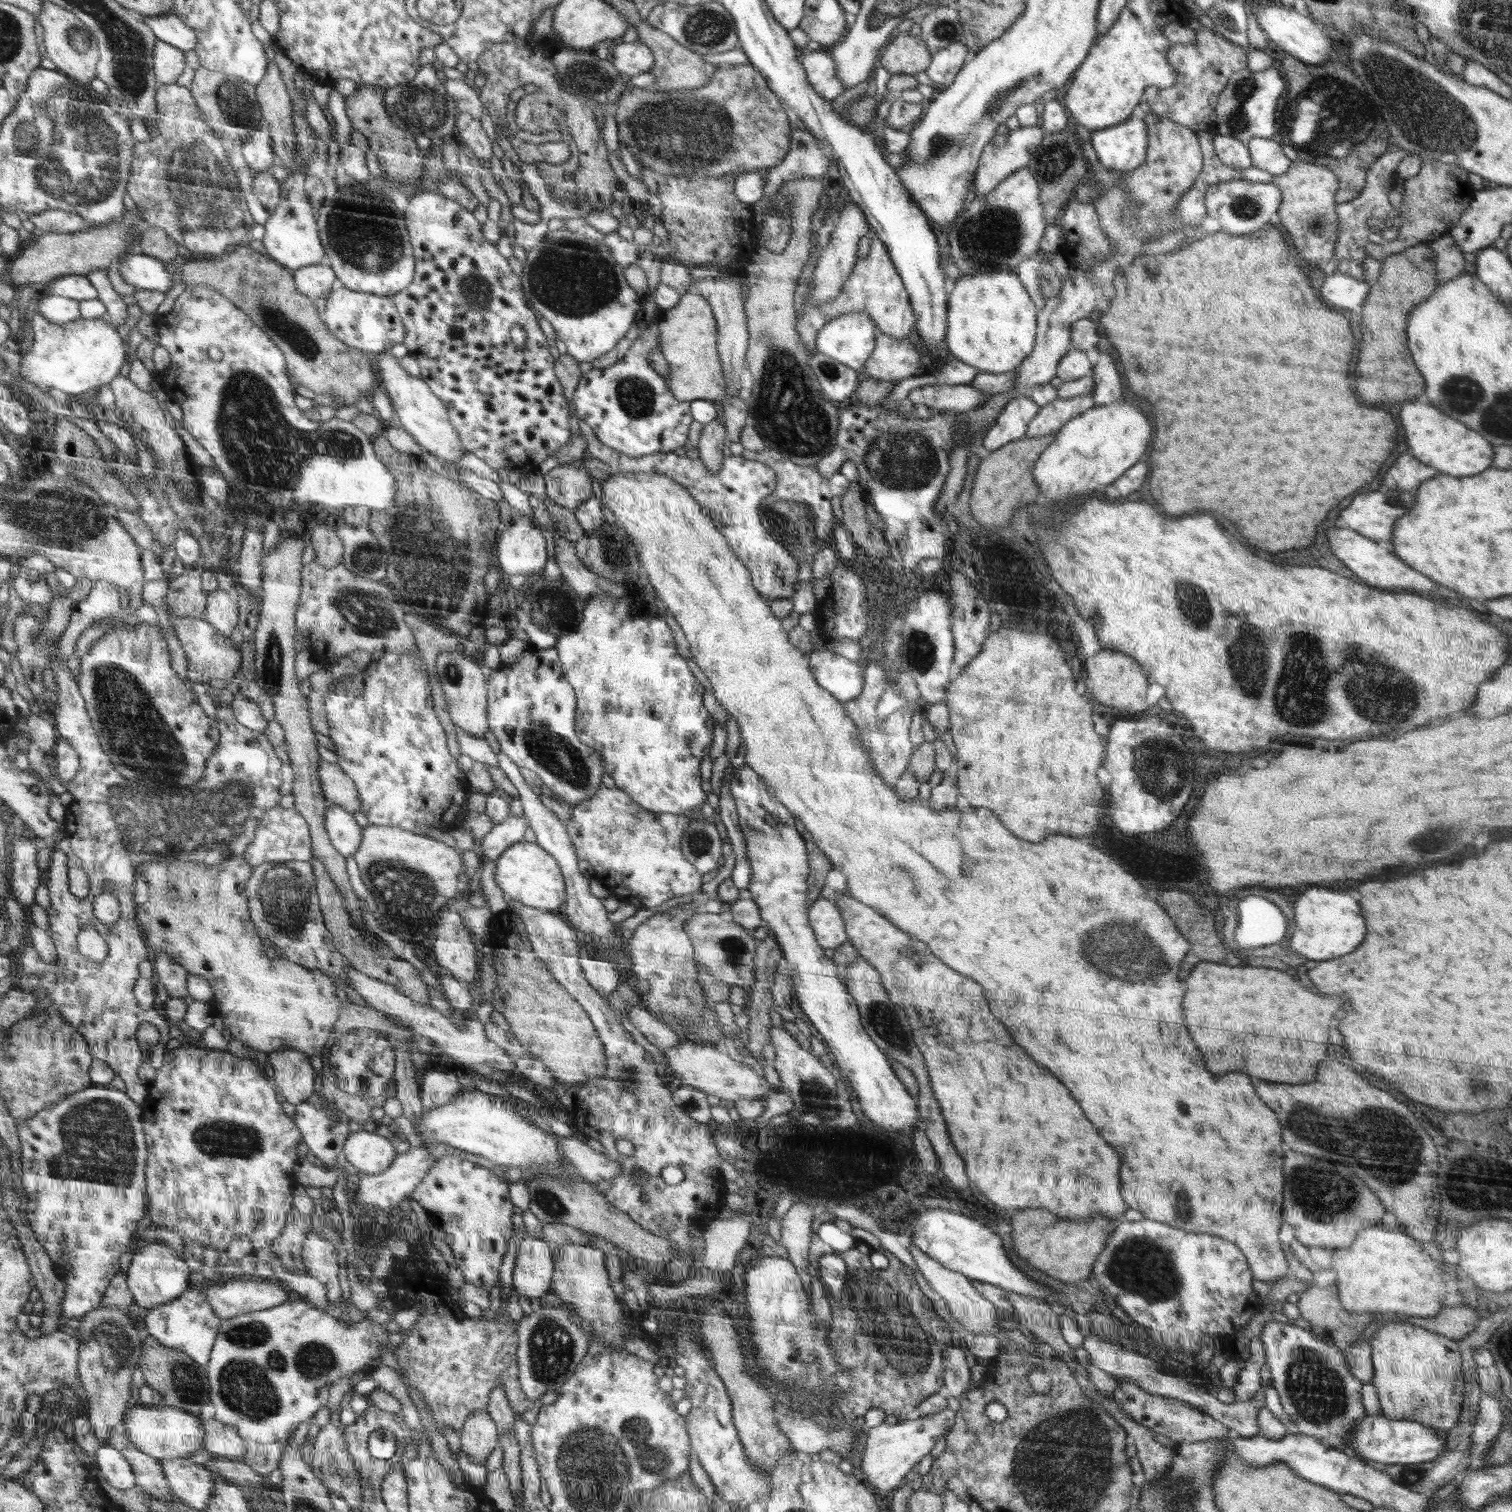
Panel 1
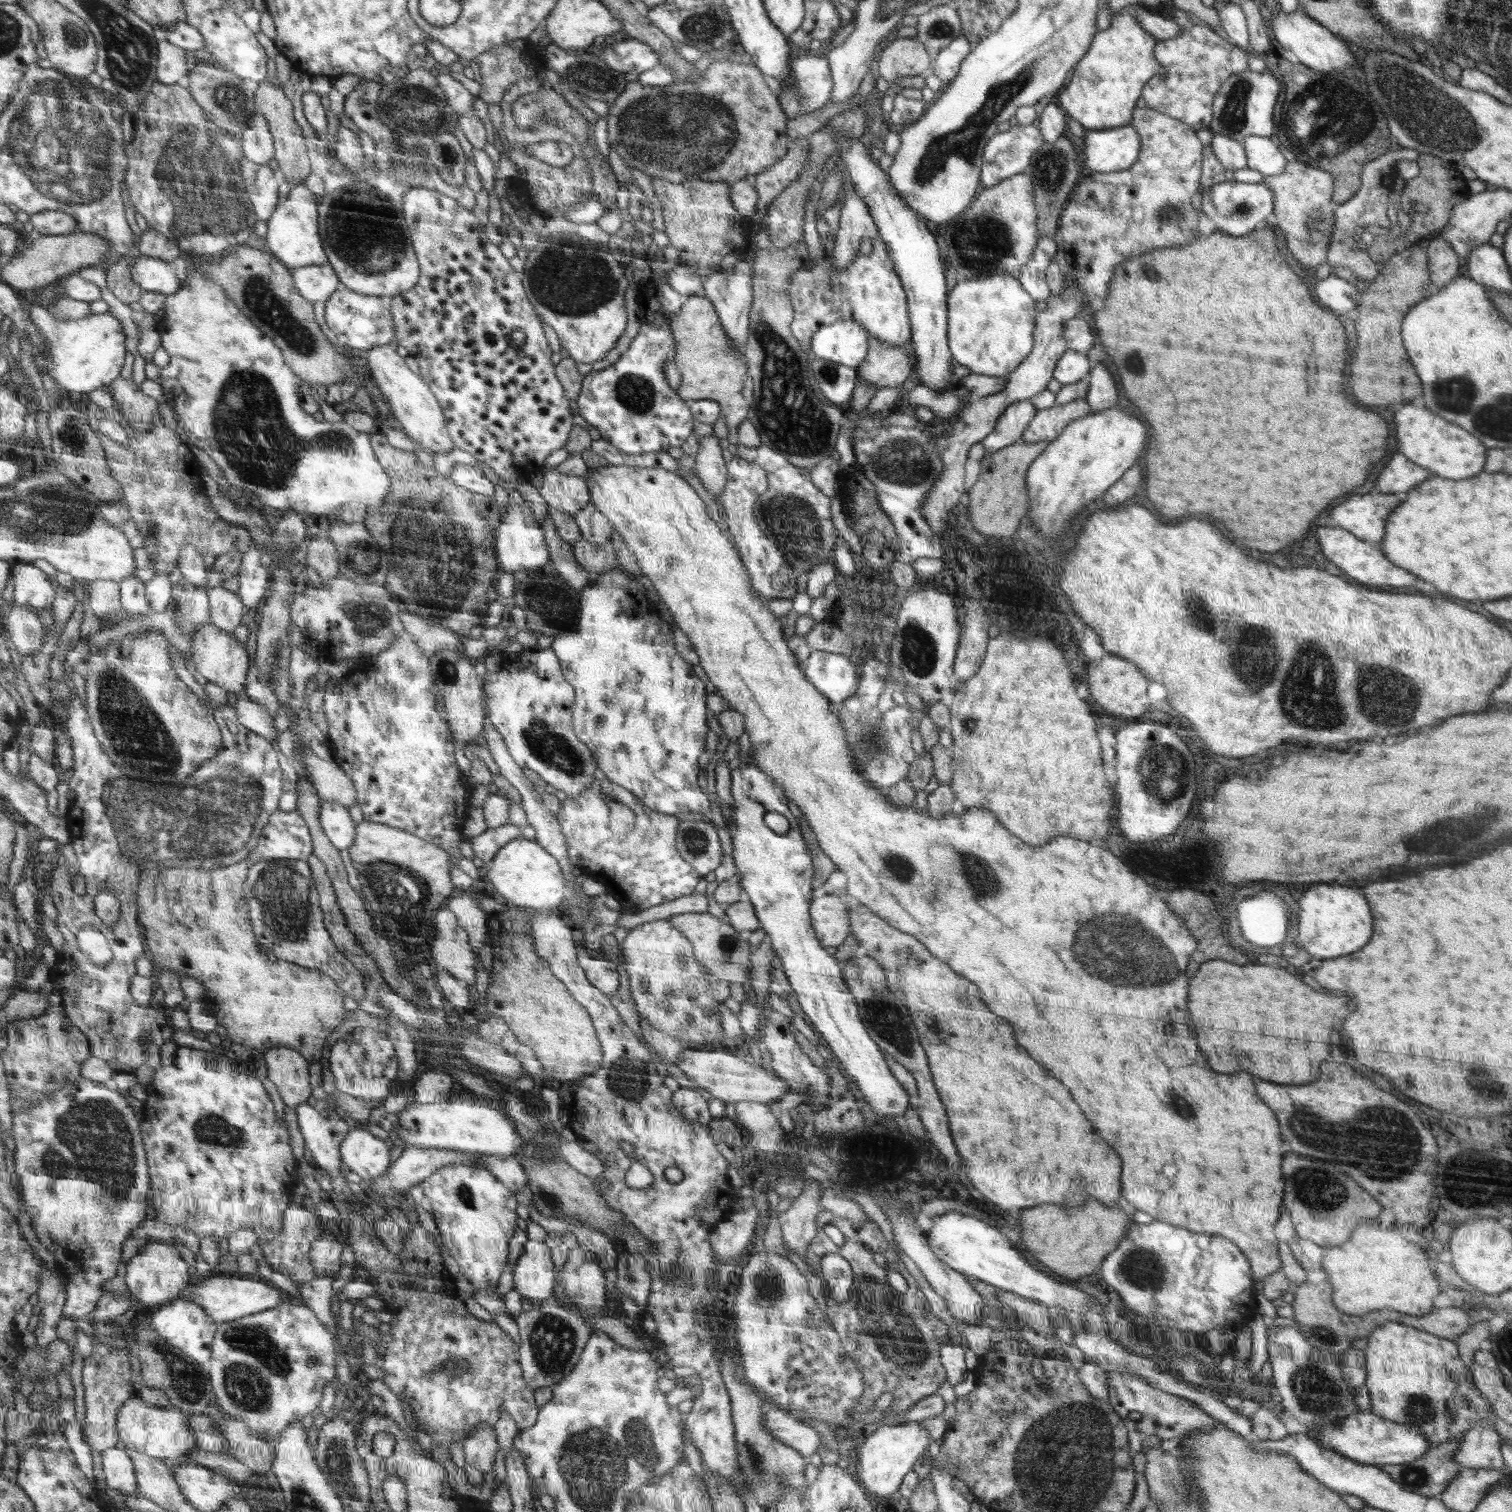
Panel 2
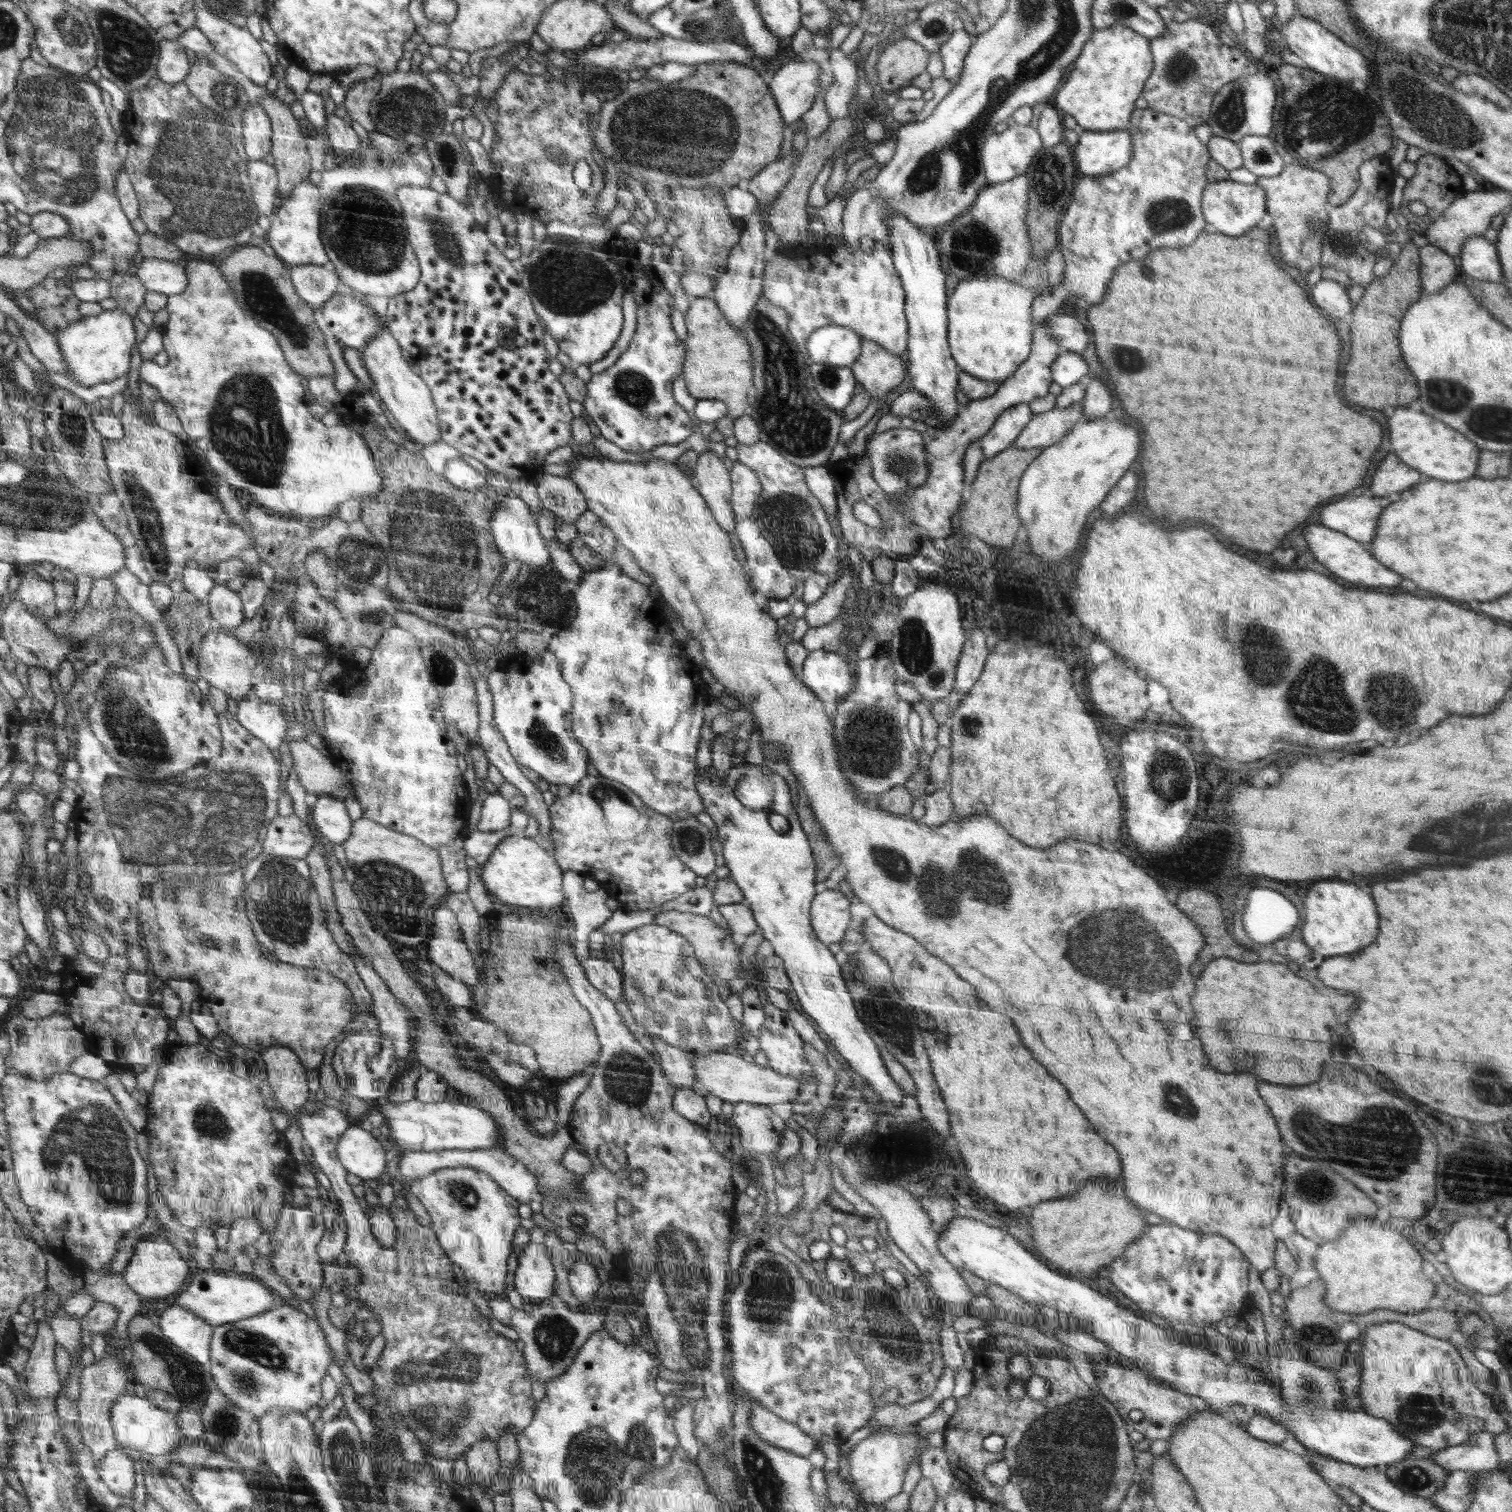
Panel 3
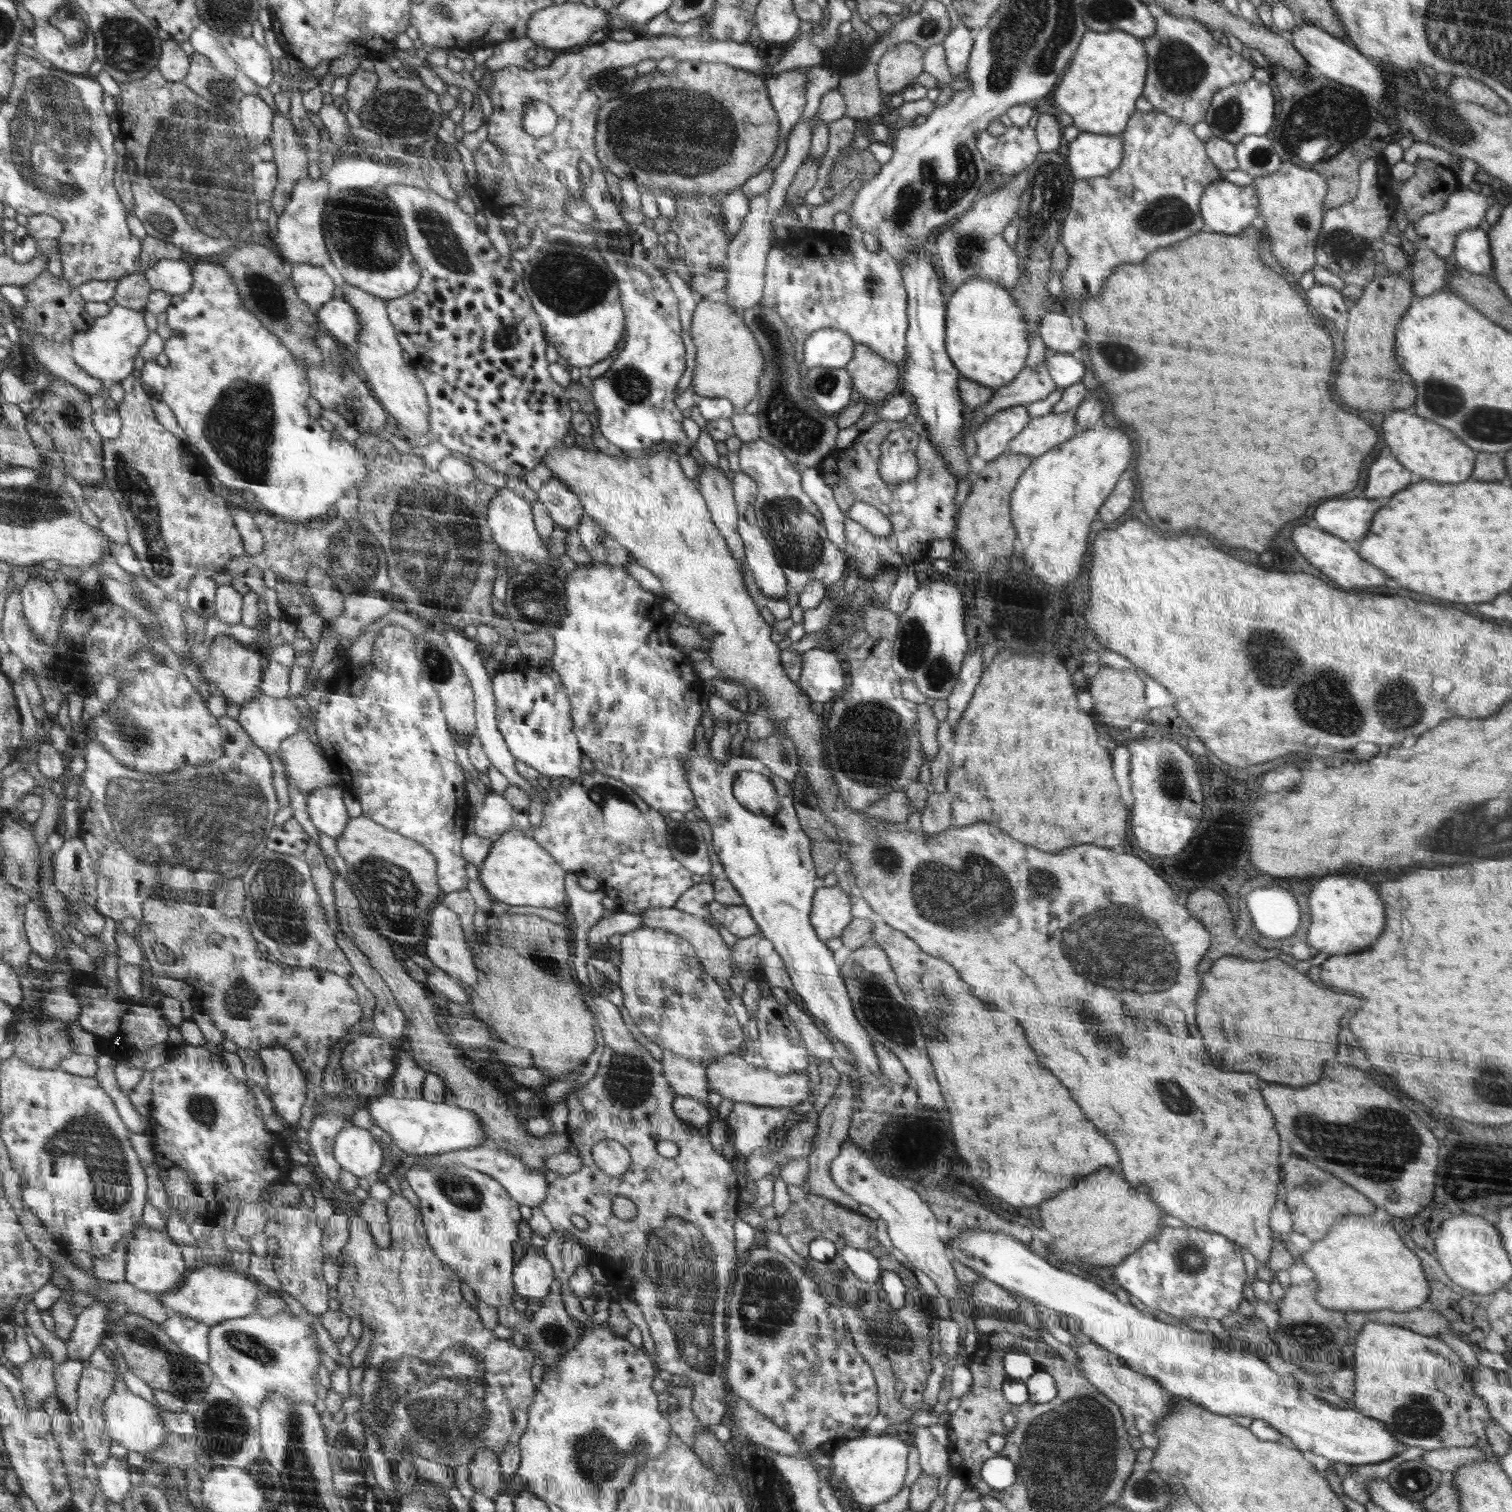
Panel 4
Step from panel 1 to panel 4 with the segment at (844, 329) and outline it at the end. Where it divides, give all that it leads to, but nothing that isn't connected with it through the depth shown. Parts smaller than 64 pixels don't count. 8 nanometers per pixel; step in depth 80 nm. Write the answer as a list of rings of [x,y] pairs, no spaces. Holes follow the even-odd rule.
[[[822,328],[805,341],[804,369],[826,367],[842,368],[856,352],[856,341],[848,332],[836,328]]]

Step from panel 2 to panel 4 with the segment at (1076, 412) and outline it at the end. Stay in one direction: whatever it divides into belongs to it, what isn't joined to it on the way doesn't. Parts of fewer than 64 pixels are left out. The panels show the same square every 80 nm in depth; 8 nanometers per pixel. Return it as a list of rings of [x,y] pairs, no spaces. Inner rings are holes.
[[[1074,411],[1062,414],[1052,412],[1042,417],[1034,417],[1025,430],[1010,442],[1007,452],[1038,458],[1052,448],[1065,443],[1074,436],[1075,432]]]

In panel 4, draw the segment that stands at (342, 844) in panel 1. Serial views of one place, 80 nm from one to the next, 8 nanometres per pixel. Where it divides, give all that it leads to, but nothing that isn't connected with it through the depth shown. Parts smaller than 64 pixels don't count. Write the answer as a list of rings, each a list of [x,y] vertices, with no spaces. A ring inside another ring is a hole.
[[[338,785],[318,787],[306,795],[306,810],[318,832],[335,840],[344,835],[351,818],[346,814],[342,800],[342,788]]]

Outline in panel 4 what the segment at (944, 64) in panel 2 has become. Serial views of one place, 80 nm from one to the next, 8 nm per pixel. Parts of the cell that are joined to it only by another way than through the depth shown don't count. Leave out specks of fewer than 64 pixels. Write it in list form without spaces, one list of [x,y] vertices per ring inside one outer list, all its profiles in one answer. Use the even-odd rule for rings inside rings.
[[[959,25],[943,42],[948,72],[953,77],[963,77],[968,69],[968,58],[973,47],[973,30]]]

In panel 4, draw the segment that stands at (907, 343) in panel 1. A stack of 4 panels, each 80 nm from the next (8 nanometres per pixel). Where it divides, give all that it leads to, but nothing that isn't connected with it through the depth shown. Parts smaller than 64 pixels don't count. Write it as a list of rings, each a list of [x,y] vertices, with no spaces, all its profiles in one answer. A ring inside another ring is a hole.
[[[856,344],[856,352],[845,369],[850,375],[856,397],[872,405],[884,403],[884,398],[898,386],[900,372],[893,361],[874,352],[868,344]]]

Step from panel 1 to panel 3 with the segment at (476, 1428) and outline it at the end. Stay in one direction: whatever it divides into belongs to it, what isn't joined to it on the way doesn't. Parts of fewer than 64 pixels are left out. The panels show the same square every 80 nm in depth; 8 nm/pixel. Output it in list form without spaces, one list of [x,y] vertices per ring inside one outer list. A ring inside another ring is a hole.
[[[481,1440],[476,1442],[469,1448],[469,1452],[466,1452],[465,1460],[469,1472],[472,1472],[474,1480],[488,1488],[492,1486],[496,1474],[498,1474],[498,1453],[496,1452],[496,1443],[493,1440]]]

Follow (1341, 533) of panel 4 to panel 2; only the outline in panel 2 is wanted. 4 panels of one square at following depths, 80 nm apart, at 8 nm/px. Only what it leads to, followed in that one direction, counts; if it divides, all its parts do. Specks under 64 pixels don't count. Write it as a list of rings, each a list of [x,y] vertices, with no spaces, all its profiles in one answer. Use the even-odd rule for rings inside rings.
[[[1364,494],[1352,496],[1344,504],[1330,510],[1328,518],[1334,526],[1340,526],[1360,540],[1378,544],[1384,538],[1386,517],[1396,506],[1406,500],[1406,494]]]

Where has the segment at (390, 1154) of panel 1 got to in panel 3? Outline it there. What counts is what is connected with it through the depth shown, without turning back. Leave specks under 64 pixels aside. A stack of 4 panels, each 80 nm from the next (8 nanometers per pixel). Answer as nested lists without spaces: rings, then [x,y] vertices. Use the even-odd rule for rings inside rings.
[[[352,1125],[340,1136],[336,1147],[338,1161],[347,1173],[354,1174],[370,1182],[380,1177],[386,1158],[380,1142],[362,1126]]]

